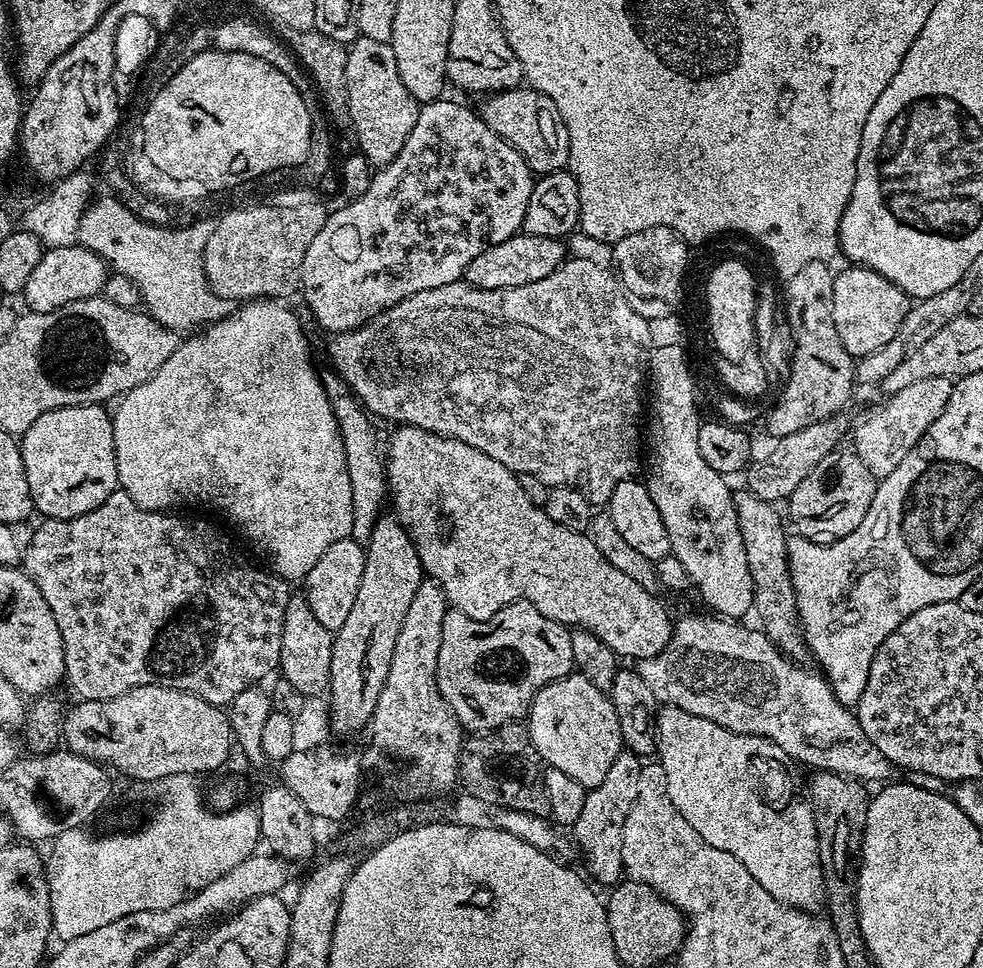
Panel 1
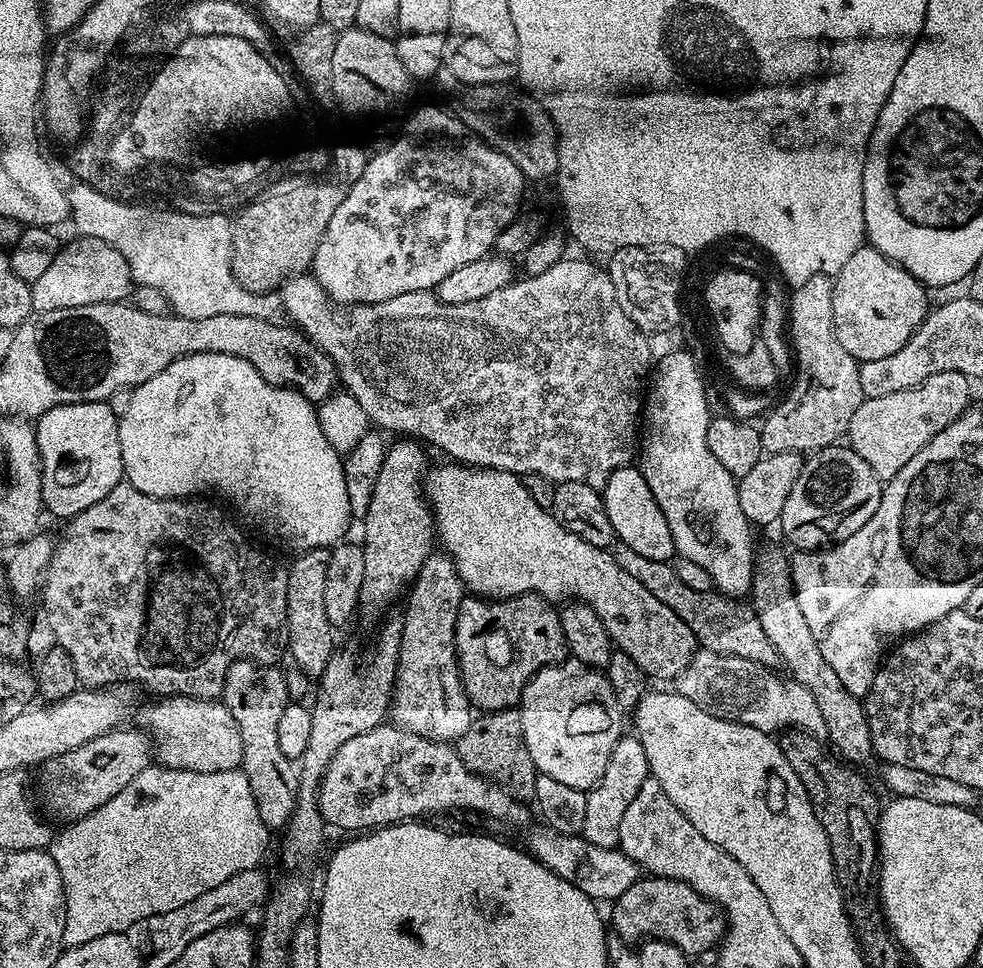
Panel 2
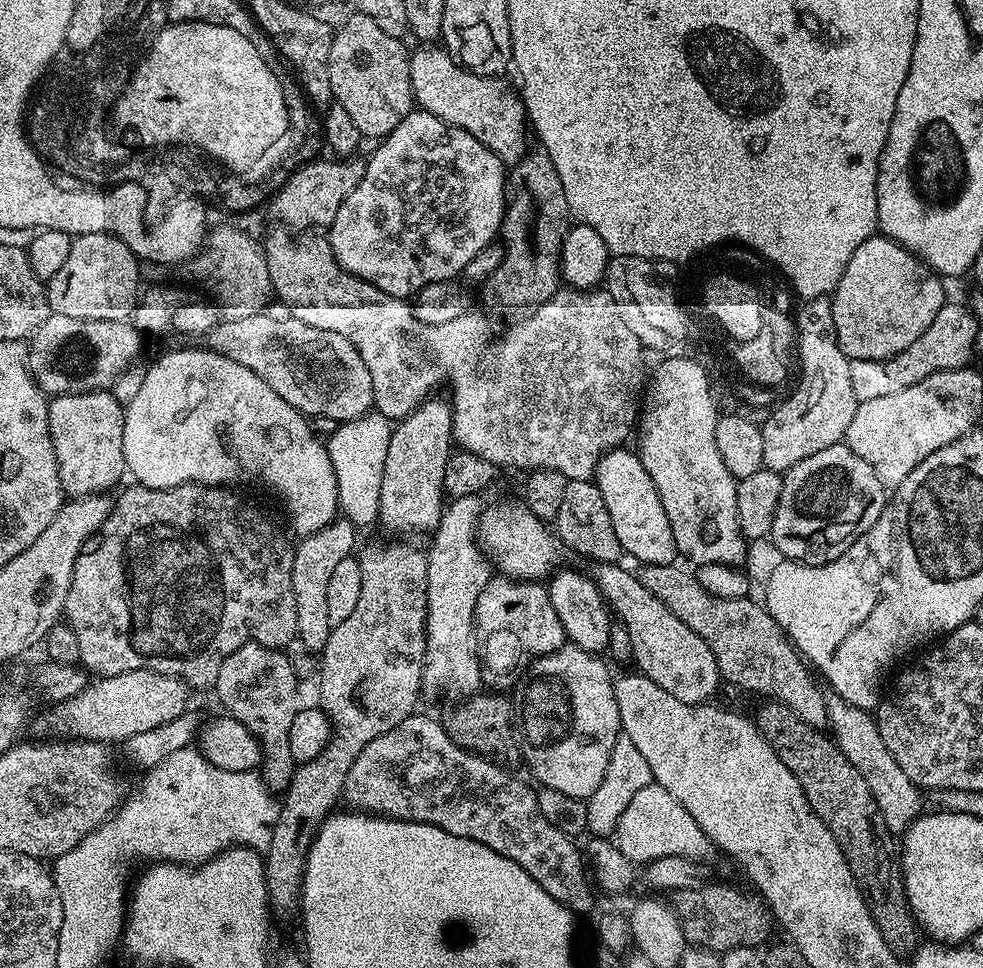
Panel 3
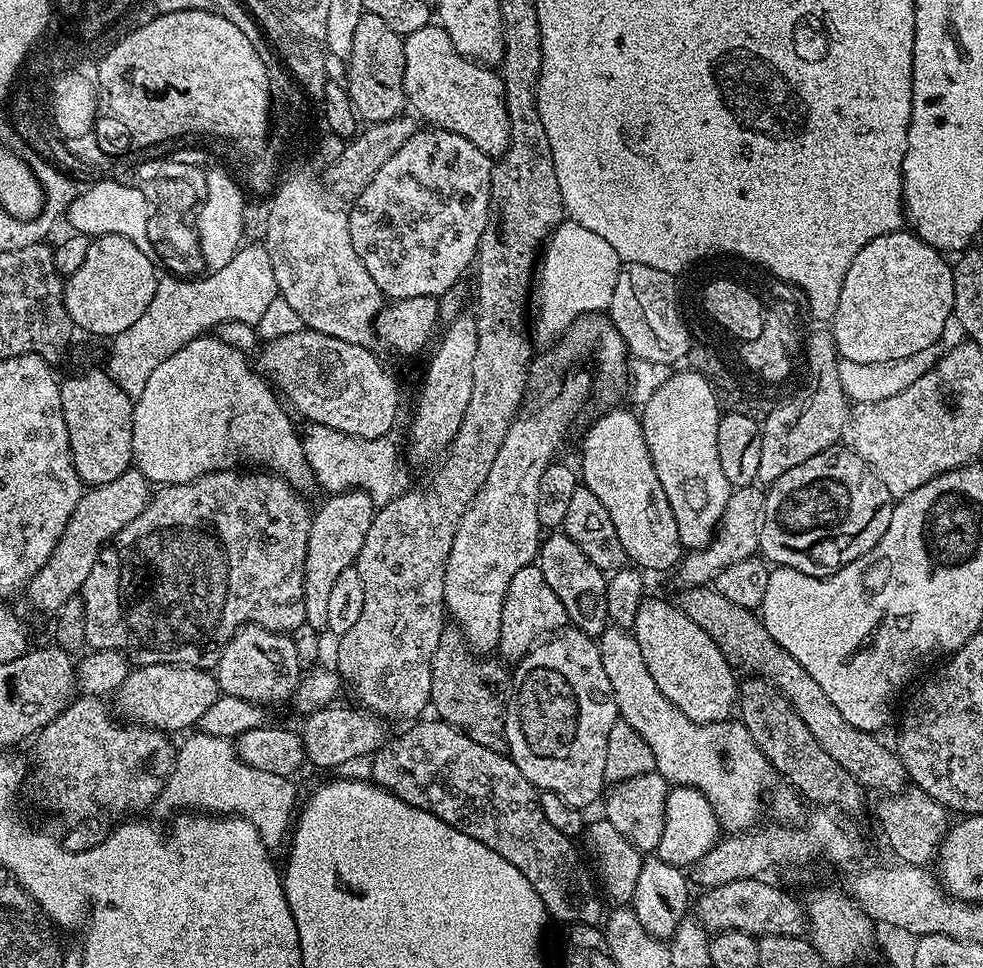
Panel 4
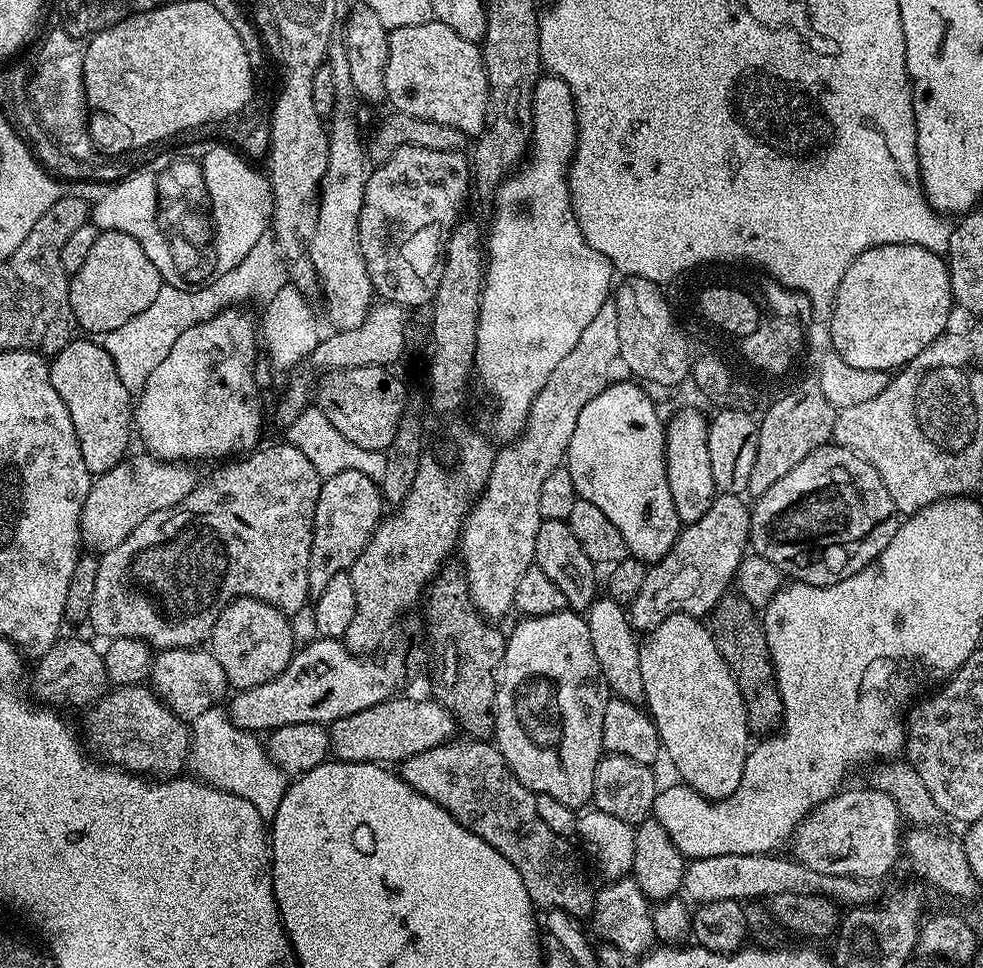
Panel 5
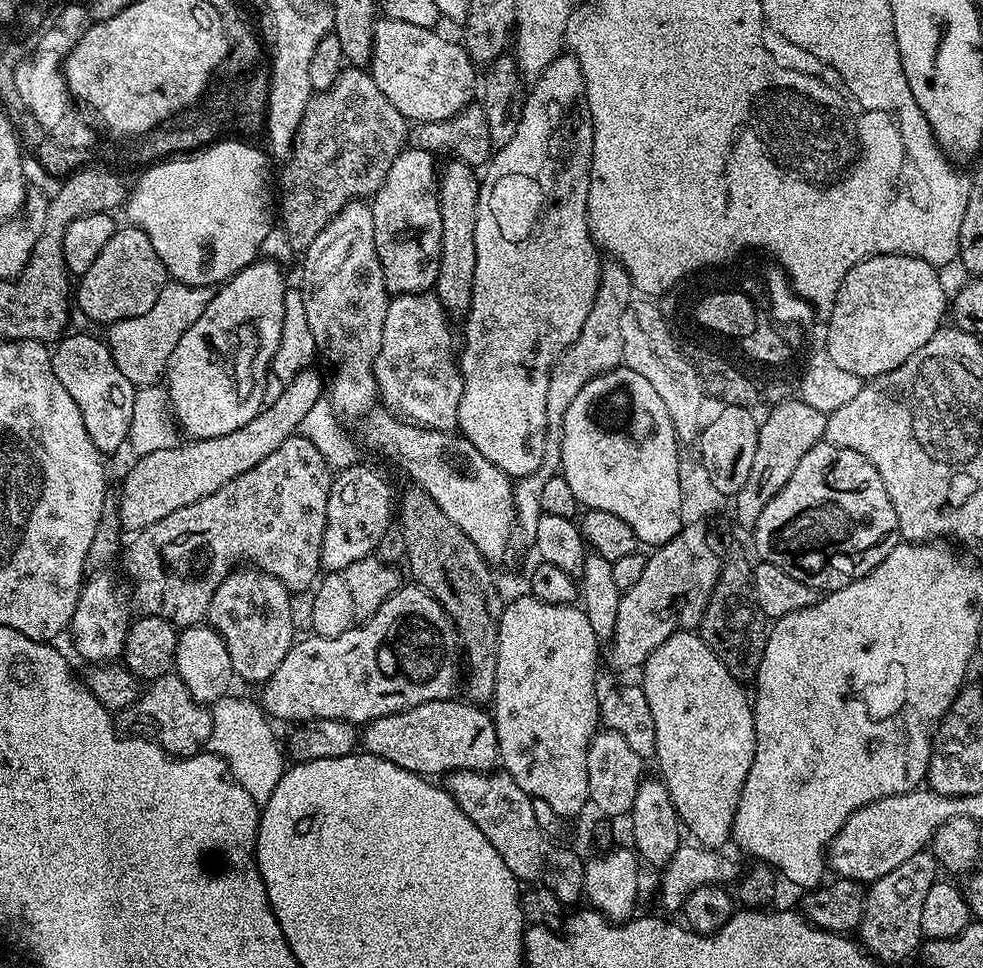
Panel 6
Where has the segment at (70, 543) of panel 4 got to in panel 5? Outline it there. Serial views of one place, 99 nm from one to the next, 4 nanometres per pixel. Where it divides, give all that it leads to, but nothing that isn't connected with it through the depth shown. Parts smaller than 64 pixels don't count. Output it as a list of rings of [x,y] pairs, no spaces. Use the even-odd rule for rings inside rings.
[[[151,454],[129,455],[114,470],[99,473],[82,506],[80,538],[83,547],[103,554],[118,546],[150,514],[172,508],[193,492],[198,483],[195,467],[184,462],[165,462]]]

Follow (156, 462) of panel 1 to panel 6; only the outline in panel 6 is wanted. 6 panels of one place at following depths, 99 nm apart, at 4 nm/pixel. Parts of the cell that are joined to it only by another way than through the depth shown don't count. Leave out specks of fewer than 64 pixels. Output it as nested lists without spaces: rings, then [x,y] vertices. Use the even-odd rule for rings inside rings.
[[[265,258],[246,265],[212,292],[202,316],[179,338],[166,371],[166,397],[185,437],[205,440],[230,434],[264,407],[263,380],[282,336],[286,284],[280,270],[279,263]]]

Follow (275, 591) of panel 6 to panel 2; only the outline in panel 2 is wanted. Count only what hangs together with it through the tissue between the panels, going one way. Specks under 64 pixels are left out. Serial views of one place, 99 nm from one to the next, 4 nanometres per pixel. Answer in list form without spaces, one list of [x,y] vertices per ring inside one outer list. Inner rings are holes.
[[[235,660],[224,679],[222,703],[230,710],[230,718],[238,722],[238,734],[242,734],[242,762],[240,768],[246,774],[246,782],[250,782],[250,790],[254,790],[254,802],[258,806],[258,814],[262,814],[262,822],[269,830],[283,830],[296,809],[296,799],[300,789],[300,778],[297,765],[278,747],[278,722],[282,710],[290,703],[286,694],[286,678],[279,667],[271,664],[258,664],[255,660]]]

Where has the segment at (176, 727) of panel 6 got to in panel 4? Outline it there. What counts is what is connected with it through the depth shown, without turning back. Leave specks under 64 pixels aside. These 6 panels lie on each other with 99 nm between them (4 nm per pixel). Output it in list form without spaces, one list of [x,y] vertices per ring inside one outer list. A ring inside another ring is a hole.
[[[77,695],[54,722],[50,722],[35,737],[32,760],[36,769],[30,772],[30,788],[48,812],[64,816],[68,833],[62,836],[64,847],[72,852],[81,852],[98,846],[108,837],[109,829],[129,814],[140,814],[143,808],[155,805],[160,799],[172,767],[177,749],[169,737],[159,728],[148,728],[144,724],[121,723],[98,696]]]

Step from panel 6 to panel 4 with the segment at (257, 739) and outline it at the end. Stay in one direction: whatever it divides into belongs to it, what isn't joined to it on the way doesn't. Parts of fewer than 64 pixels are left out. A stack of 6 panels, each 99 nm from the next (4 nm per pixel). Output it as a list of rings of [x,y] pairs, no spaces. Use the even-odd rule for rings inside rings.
[[[199,730],[184,738],[178,744],[176,761],[160,795],[159,807],[172,813],[195,810],[200,814],[244,816],[255,826],[258,834],[262,834],[262,842],[269,850],[276,850],[283,840],[285,843],[298,806],[295,804],[296,788],[292,785],[293,781],[289,777],[266,774],[266,770],[248,766],[236,753],[236,745],[231,740],[214,738]]]

